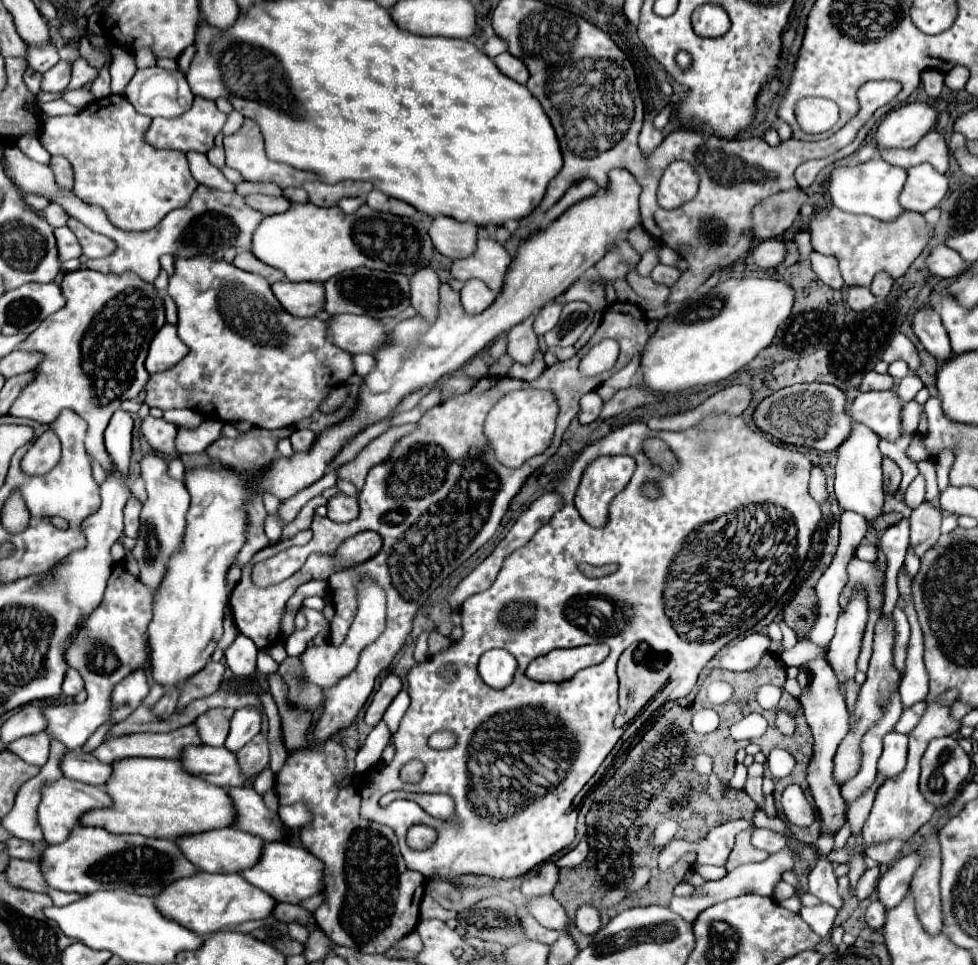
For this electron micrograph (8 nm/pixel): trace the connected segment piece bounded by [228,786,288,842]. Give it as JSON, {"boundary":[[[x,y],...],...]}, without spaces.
{"boundary":[[[228,788],[228,794],[232,796],[232,802],[236,806],[236,826],[240,830],[260,836],[266,842],[278,842],[286,838],[286,824],[280,820],[278,812],[266,808],[262,796],[254,788]]]}

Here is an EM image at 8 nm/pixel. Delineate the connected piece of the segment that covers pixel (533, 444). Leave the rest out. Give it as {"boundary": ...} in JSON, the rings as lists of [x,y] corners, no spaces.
{"boundary":[[[534,388],[514,390],[500,398],[500,402],[496,402],[496,406],[489,411],[484,434],[496,458],[500,458],[504,466],[520,468],[528,458],[542,454],[550,446],[552,432],[556,426],[556,414],[558,408],[552,394]]]}

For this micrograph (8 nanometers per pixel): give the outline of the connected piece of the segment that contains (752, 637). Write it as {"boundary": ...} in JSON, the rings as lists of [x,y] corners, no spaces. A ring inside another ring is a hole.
{"boundary":[[[746,632],[742,636],[736,636],[716,654],[718,668],[732,672],[752,670],[768,652],[768,644],[768,636],[762,636],[758,632]]]}

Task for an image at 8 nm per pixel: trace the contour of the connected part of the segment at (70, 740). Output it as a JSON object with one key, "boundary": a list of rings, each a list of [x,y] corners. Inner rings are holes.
{"boundary":[[[116,564],[112,578],[108,580],[108,588],[102,600],[102,606],[92,612],[92,618],[80,628],[80,634],[72,640],[68,648],[68,664],[80,670],[88,698],[80,705],[75,703],[60,704],[44,708],[44,716],[48,718],[48,734],[68,746],[68,750],[80,748],[102,724],[110,720],[112,702],[110,694],[114,686],[126,678],[132,670],[140,668],[148,660],[148,644],[146,644],[146,628],[152,620],[152,592],[146,586],[140,586],[138,578],[132,578],[126,572],[124,564]]]}

